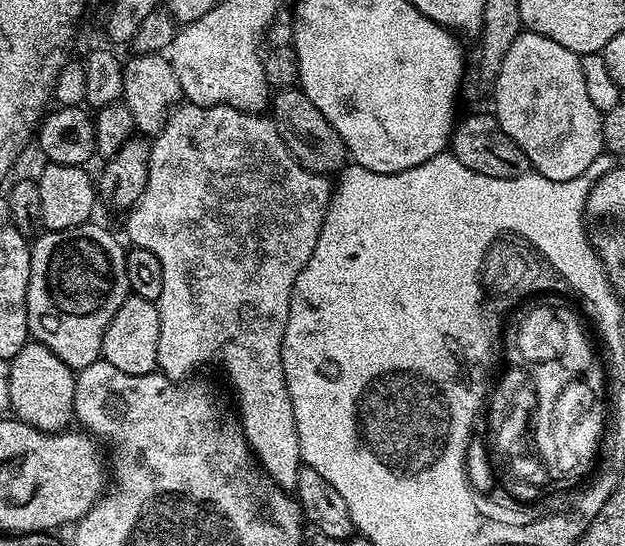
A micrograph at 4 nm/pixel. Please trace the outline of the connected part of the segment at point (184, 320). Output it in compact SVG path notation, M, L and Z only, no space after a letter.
M180 103L167 116L163 130L154 134L151 141L151 158L147 160L147 186L141 199L137 199L137 203L125 213L128 237L126 240L131 240L130 244L136 249L153 251L153 255L161 259L161 271L165 271L165 287L161 291L161 299L157 302L161 319L161 335L157 339L158 372L165 374L170 381L183 383L188 380L187 373L193 372L194 369L203 369L206 365L220 365L228 383L235 388L235 397L239 400L239 424L243 426L243 434L251 445L256 461L280 487L288 491L294 490L297 471L301 468L293 403L289 399L287 381L283 378L283 340L285 327L289 323L289 299L293 283L297 275L301 275L301 267L309 263L309 255L313 255L313 247L317 247L317 235L321 235L321 223L327 213L332 192L333 181L330 176L305 171L301 163L293 159L270 116L251 113L245 109L234 109L229 105Z

